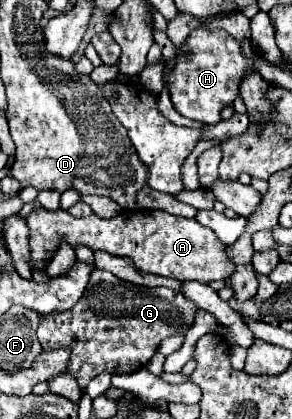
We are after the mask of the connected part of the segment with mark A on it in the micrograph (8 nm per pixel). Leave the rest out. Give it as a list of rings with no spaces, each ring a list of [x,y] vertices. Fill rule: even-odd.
[[[38,208],[26,216],[30,230],[30,270],[44,272],[48,260],[54,258],[62,242],[68,242],[72,248],[86,246],[90,250],[102,250],[114,256],[128,256],[134,260],[138,270],[152,272],[158,276],[176,278],[180,282],[194,280],[210,284],[214,280],[228,280],[234,274],[234,262],[228,256],[228,244],[224,244],[210,228],[200,226],[196,220],[174,216],[168,212],[146,212],[130,210],[114,218],[72,218],[66,210],[50,212]]]

